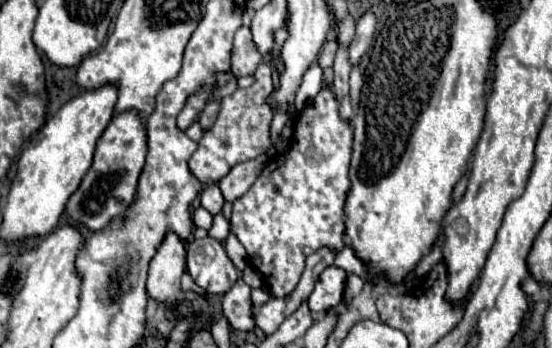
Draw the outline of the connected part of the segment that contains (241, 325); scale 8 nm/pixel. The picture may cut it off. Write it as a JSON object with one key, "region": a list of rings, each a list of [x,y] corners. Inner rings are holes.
{"region":[[[243,279],[235,283],[235,287],[223,295],[223,311],[237,331],[255,331],[253,321],[253,301],[251,301],[251,287],[245,285]]]}

